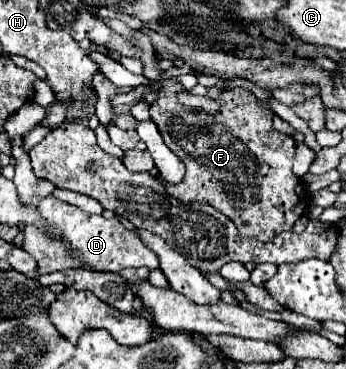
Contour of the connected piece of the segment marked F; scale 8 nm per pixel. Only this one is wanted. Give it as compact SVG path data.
M102 19L102 21L110 25L114 31L114 37L112 37L114 41L108 43L108 47L116 49L122 57L138 57L144 65L146 79L152 83L160 83L160 89L156 89L158 97L150 105L150 117L158 125L160 135L164 137L164 143L186 163L186 175L182 183L178 185L164 183L168 187L168 193L172 193L176 199L184 203L200 201L200 203L208 203L216 207L218 211L222 211L236 223L240 235L244 237L252 237L258 241L270 241L274 235L282 231L290 231L296 219L300 219L310 207L312 197L302 177L298 177L292 171L292 161L296 155L296 141L272 127L272 115L274 115L272 109L266 107L266 103L262 103L252 91L242 89L242 87L226 89L216 99L198 97L198 95L188 93L176 77L162 79L164 69L158 65L156 51L146 33L132 31L118 19Z

